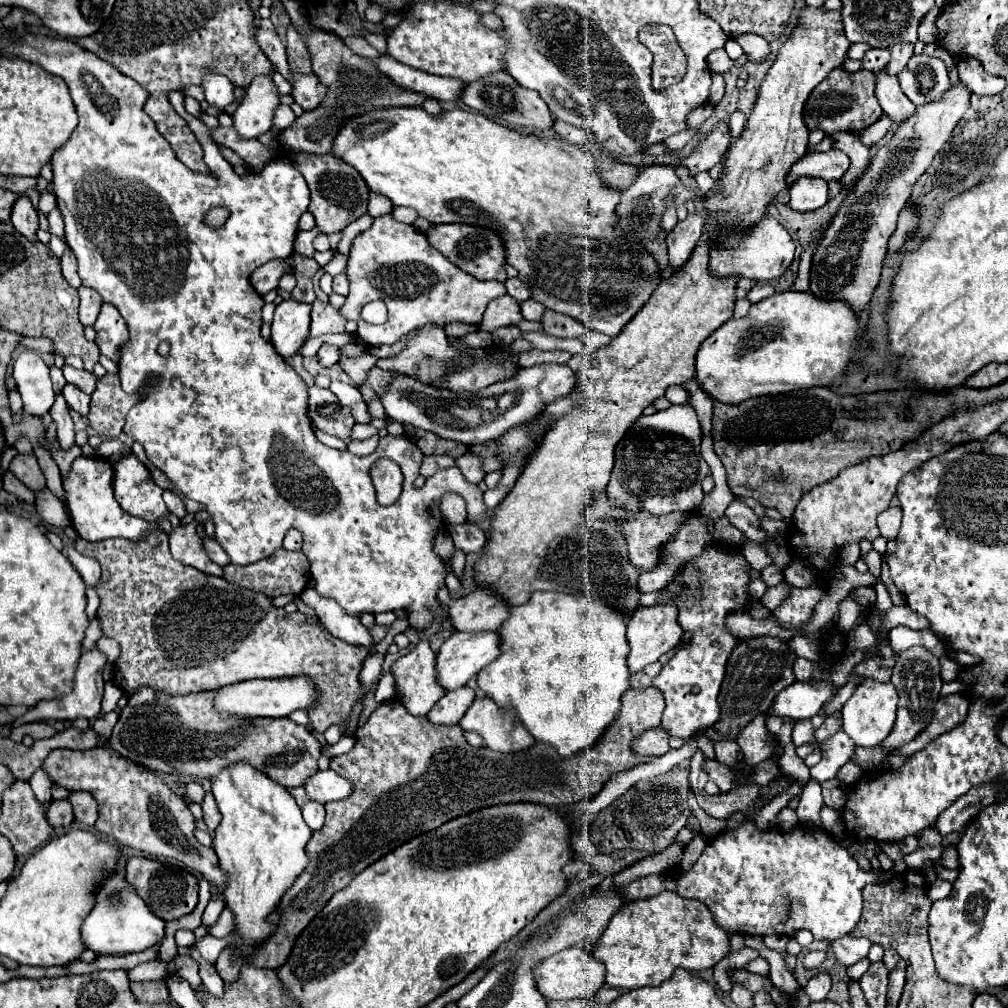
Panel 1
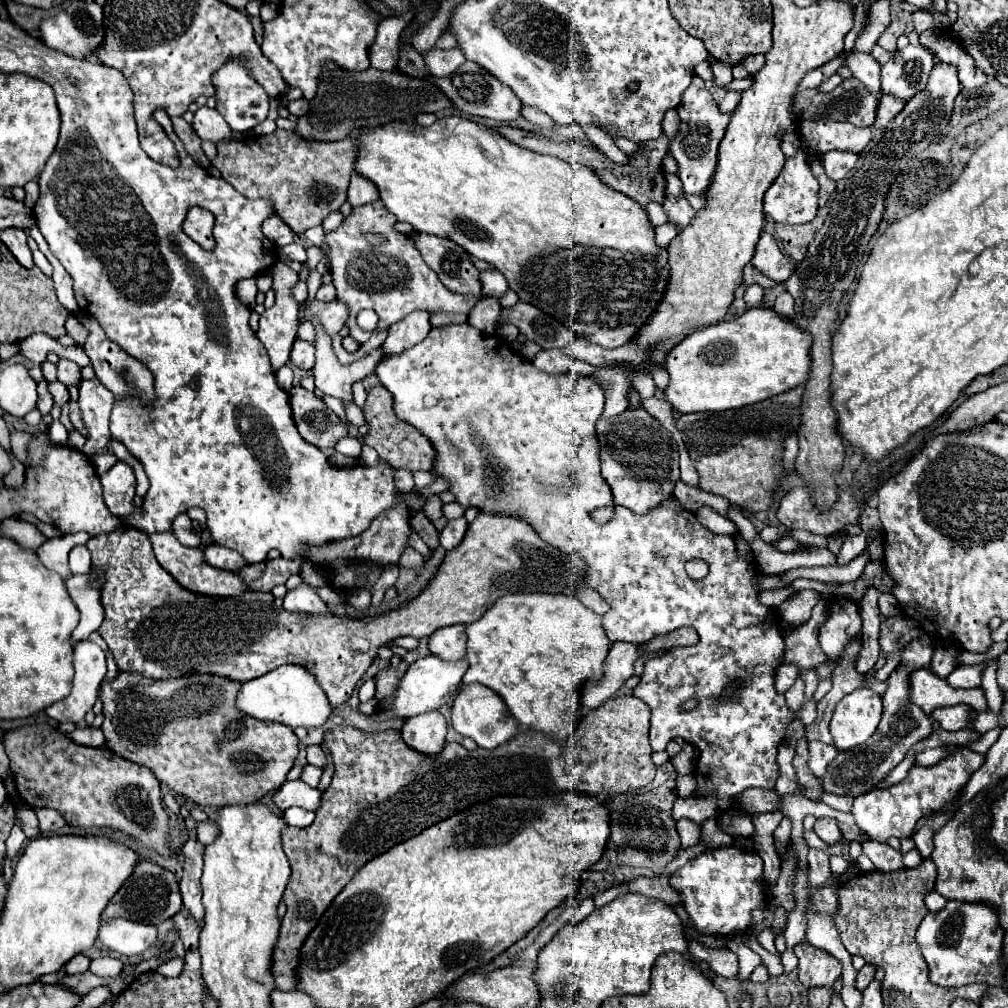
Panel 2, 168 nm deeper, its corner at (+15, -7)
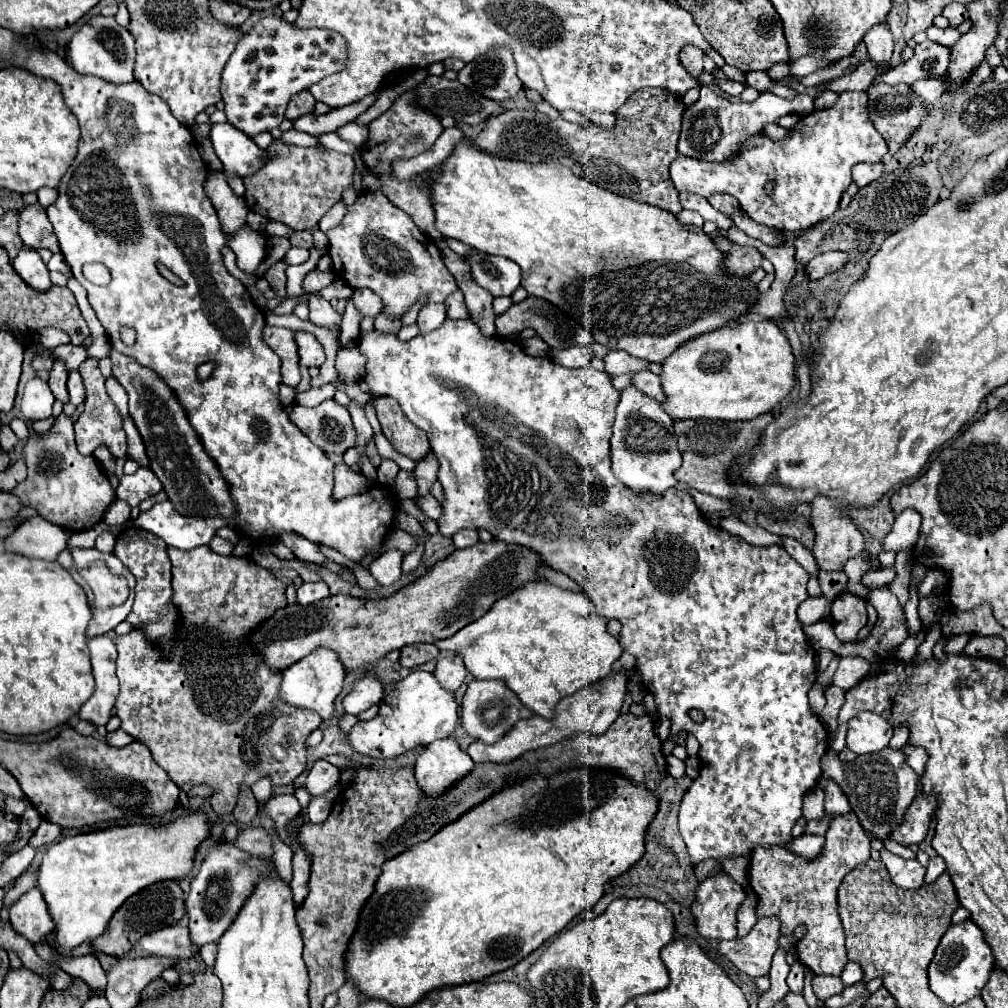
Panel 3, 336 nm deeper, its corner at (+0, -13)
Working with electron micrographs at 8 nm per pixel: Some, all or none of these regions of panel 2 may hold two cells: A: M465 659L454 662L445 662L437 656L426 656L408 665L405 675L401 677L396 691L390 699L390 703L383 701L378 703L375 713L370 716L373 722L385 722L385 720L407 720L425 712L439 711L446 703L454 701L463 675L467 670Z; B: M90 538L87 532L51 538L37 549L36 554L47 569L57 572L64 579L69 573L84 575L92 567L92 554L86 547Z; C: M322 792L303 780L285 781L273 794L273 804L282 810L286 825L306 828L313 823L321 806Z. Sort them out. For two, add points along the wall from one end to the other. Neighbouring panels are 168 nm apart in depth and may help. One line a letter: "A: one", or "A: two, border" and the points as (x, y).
A: one
B: two, border (85, 544), (75, 544), (69, 550), (67, 562), (70, 572)
C: two, border (283, 811), (288, 807), (298, 805), (315, 812)

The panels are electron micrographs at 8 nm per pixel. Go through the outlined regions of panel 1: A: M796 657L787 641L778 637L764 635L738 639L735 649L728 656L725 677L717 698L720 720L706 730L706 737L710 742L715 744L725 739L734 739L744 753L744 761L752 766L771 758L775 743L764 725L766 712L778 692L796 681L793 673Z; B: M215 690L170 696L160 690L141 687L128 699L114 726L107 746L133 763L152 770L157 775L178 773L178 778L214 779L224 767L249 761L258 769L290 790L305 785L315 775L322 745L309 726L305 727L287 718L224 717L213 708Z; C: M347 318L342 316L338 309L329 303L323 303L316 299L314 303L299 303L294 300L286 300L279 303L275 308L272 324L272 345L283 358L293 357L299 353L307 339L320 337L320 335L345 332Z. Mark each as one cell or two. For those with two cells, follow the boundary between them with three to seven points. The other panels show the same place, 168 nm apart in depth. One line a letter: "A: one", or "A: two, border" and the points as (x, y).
A: two, border (765, 714), (756, 716), (733, 738)
B: one
C: two, border (311, 304), (310, 321), (307, 338)

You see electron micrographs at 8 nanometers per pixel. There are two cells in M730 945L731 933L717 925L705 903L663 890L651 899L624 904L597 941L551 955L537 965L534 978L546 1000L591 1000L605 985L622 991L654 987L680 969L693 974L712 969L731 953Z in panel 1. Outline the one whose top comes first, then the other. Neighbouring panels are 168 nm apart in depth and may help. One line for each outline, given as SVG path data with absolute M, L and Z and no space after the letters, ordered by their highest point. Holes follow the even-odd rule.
M666 890L651 899L624 904L602 936L588 943L592 955L604 962L605 985L622 991L661 985L680 969L693 974L712 969L731 953L730 945L731 933L717 925L705 903Z
M579 944L551 955L534 970L537 988L546 1000L594 999L600 987L605 986L604 962L592 955L588 944Z

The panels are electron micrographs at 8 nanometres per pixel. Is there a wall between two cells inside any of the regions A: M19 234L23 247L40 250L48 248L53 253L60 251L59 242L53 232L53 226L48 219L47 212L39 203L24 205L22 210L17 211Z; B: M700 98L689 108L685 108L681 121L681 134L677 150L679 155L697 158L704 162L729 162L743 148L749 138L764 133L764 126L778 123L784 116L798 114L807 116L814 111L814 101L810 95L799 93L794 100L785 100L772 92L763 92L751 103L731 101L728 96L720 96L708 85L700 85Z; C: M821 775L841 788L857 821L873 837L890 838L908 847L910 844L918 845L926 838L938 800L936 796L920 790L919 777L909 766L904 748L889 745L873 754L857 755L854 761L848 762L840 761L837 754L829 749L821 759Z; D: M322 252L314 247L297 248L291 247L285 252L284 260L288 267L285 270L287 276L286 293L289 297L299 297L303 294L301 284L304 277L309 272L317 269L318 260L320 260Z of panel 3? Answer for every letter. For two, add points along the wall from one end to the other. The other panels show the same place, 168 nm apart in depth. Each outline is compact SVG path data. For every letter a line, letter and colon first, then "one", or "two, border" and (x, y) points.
A: one
B: one
C: two, border (919, 789), (905, 807), (900, 822), (887, 837)
D: two, border (309, 250), (310, 255), (306, 261), (288, 265)

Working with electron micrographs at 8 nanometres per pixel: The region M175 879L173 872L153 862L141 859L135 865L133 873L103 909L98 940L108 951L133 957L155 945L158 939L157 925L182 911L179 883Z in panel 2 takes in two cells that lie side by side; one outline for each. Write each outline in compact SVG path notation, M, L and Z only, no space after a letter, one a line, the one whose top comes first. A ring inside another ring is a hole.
M141 859L133 873L123 882L123 885L110 898L107 907L103 909L102 923L108 923L116 918L132 920L140 924L157 926L165 920L182 911L182 899L179 891L179 883L175 880L173 872L166 870L162 866Z
M116 918L99 927L98 940L108 951L133 957L143 954L157 942L157 926Z

